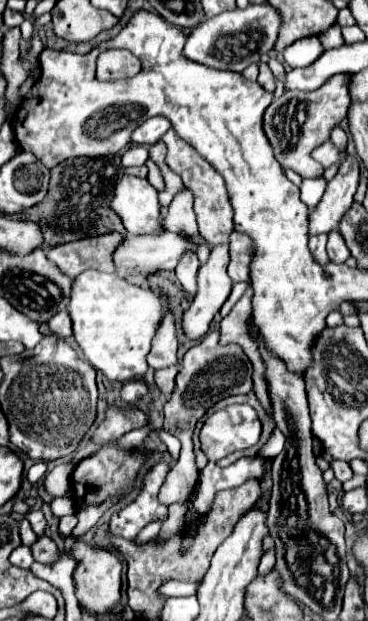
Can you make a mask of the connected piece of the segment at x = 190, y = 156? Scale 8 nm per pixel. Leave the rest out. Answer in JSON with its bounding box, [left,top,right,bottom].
[163,128,233,244]

